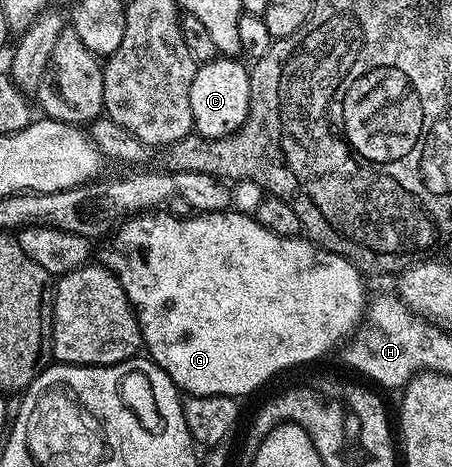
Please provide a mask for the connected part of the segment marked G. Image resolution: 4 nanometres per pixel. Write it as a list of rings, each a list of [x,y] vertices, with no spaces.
[[[226,209],[194,213],[187,219],[180,219],[168,213],[142,213],[122,223],[116,232],[116,239],[117,251],[121,256],[111,263],[111,267],[117,280],[125,287],[127,297],[137,313],[144,350],[148,358],[168,373],[178,389],[189,395],[249,395],[252,391],[259,390],[268,379],[275,378],[280,371],[297,367],[300,363],[313,363],[316,359],[323,358],[332,347],[340,348],[362,326],[367,315],[365,283],[361,280],[364,278],[350,259],[319,247],[305,237],[279,237],[263,229],[263,225],[259,225],[252,214]]]

